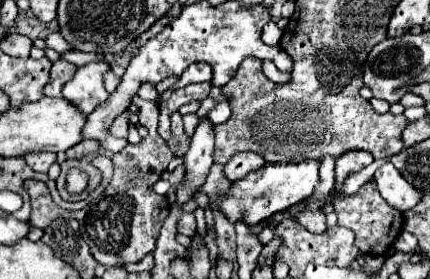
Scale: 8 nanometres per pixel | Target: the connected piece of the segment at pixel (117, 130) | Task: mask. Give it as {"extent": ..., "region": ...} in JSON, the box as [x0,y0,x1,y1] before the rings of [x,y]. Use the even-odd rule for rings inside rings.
{"extent":[109,115,129,137],"region":[[[119,115],[109,127],[109,133],[115,137],[127,137],[127,127],[129,127],[129,115]]]}

